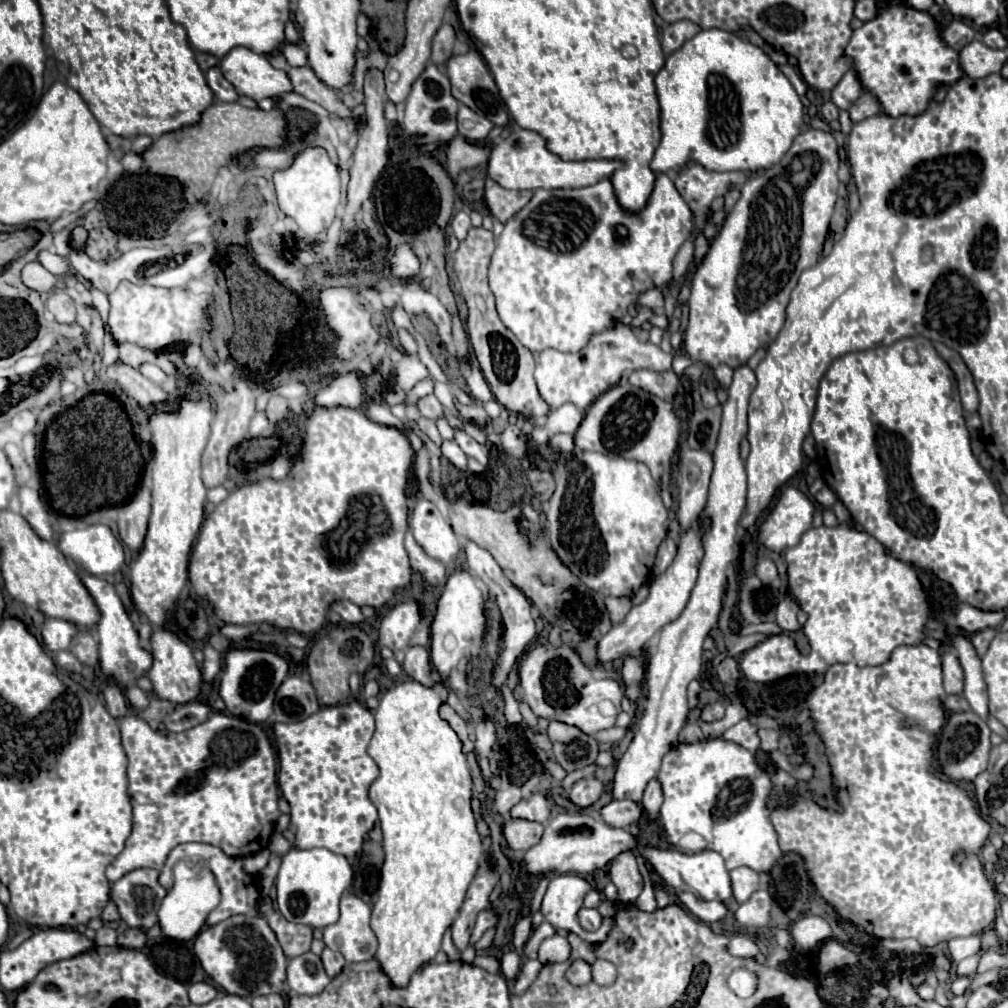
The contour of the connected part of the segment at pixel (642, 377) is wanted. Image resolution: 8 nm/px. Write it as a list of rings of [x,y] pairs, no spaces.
[[[634,370],[628,380],[632,386],[638,386],[638,388],[670,402],[676,394],[676,386],[678,386],[680,378],[678,378],[678,374],[674,374],[674,370],[664,370],[664,372]]]

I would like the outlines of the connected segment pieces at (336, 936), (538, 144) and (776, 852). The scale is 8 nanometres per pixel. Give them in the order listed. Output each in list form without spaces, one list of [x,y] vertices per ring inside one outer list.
[[[344,894],[340,900],[340,920],[324,928],[324,942],[348,962],[372,960],[378,940],[370,928],[370,906],[354,894]]]
[[[514,126],[510,136],[494,146],[488,160],[488,176],[496,180],[500,186],[508,190],[536,190],[536,188],[580,188],[594,186],[604,178],[610,178],[614,170],[622,166],[620,160],[582,160],[582,162],[566,162],[560,156],[552,154],[546,146],[546,140],[534,130],[524,130]]]
[[[712,738],[696,744],[676,744],[664,756],[656,778],[660,780],[664,792],[664,804],[660,808],[660,828],[664,830],[666,842],[672,844],[676,850],[690,852],[680,846],[680,840],[688,832],[696,832],[704,838],[708,850],[714,850],[724,858],[728,870],[748,866],[756,872],[768,872],[782,856],[778,834],[770,822],[770,810],[766,808],[766,800],[772,788],[770,776],[756,764],[754,756],[746,748],[722,738]]]

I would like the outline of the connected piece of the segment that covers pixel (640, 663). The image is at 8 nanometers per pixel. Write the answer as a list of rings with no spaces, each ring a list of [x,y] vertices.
[[[628,654],[622,660],[622,682],[624,682],[624,694],[630,702],[638,704],[642,696],[642,682],[644,682],[644,660]]]

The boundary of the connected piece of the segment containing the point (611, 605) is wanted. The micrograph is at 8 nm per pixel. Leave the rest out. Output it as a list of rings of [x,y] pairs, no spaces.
[[[606,596],[606,598],[604,598],[604,604],[606,604],[606,610],[610,612],[612,624],[624,622],[626,614],[628,614],[630,608],[632,608],[632,600],[630,600],[630,598],[612,598],[612,596]]]

